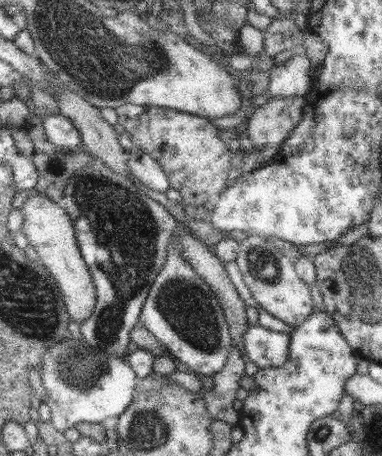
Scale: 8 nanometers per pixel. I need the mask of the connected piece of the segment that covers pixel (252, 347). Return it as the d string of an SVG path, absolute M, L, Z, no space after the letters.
M249 325L244 332L244 347L248 360L263 370L273 370L286 364L290 346L289 334L276 332L261 325Z

